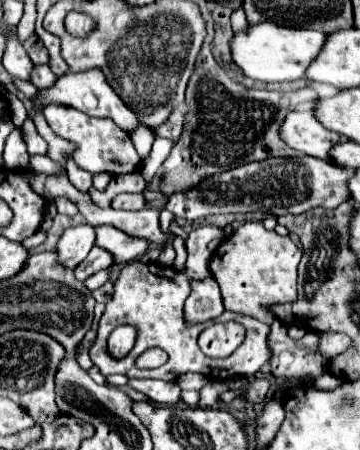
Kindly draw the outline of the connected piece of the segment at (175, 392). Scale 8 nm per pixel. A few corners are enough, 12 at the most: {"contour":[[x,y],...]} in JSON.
{"contour":[[130,379],[130,387],[154,403],[180,403],[174,381]]}

